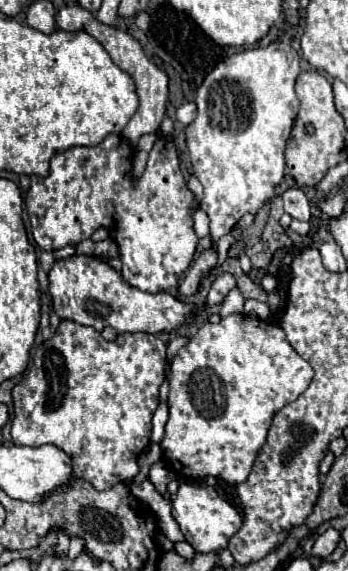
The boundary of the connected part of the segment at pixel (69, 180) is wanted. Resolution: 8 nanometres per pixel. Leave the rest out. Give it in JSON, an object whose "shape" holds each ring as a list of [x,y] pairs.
{"shape":[[[159,131],[143,177],[133,183],[133,149],[129,141],[111,133],[95,147],[71,147],[51,159],[47,177],[33,175],[25,195],[25,207],[31,221],[35,243],[41,251],[57,251],[65,245],[77,245],[89,239],[99,227],[109,229],[119,247],[123,279],[147,293],[177,287],[181,275],[189,269],[197,235],[193,231],[195,195],[189,191],[179,169],[173,137]]]}

